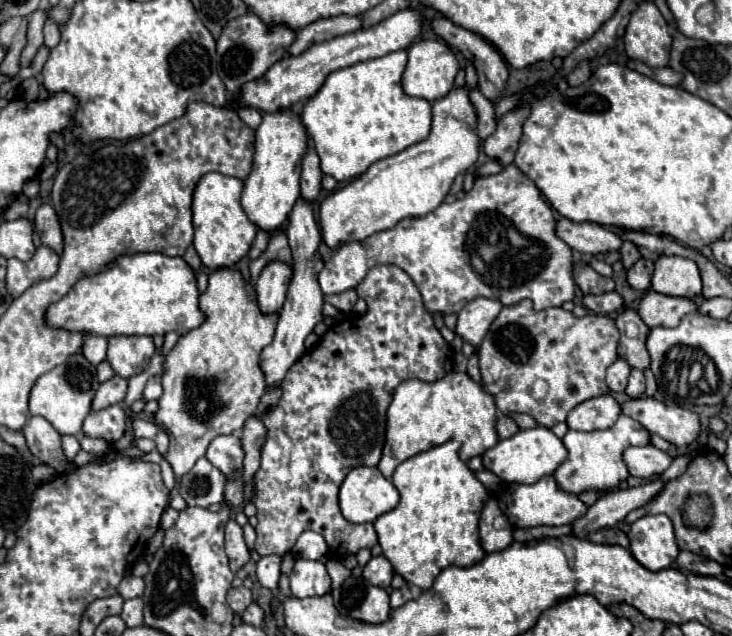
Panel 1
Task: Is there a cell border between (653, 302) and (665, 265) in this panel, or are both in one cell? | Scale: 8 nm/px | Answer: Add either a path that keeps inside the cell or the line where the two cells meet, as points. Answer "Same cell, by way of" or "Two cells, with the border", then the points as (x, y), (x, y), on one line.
Two cells, with the border (651, 289), (654, 290), (654, 292), (658, 292), (658, 294), (665, 294), (666, 296), (682, 297), (696, 300)

